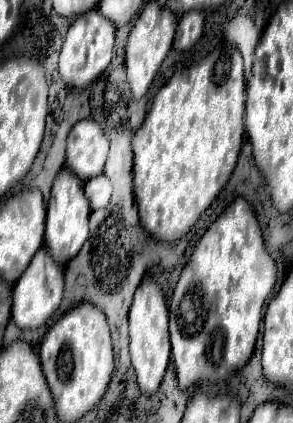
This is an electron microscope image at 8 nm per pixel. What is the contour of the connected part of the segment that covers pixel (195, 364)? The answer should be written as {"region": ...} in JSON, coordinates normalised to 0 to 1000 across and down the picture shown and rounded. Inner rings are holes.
{"region":[[[805,468],[778,487],[778,496],[710,539],[655,605],[662,671],[689,681],[689,700],[703,700],[710,728],[689,785],[676,785],[662,804],[648,804],[648,794],[621,794],[621,775],[608,775],[608,719],[621,709],[621,690],[648,681],[648,624],[635,624],[580,714],[587,851],[601,865],[614,922],[642,922],[648,913],[669,913],[683,898],[730,903],[778,894],[805,875],[840,865],[874,818],[894,728],[942,667],[942,624],[901,586],[901,563],[874,506],[860,487],[826,468]]]}

